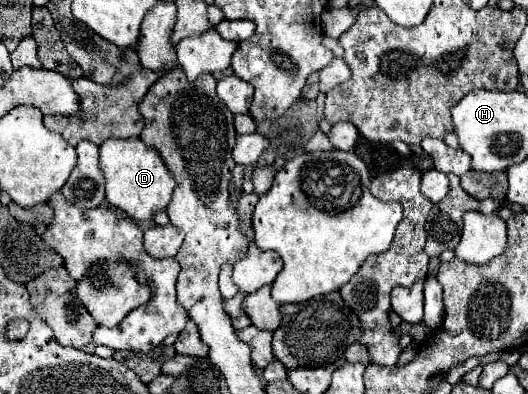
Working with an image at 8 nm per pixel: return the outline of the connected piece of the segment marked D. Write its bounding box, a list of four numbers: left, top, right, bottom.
[99,139,175,221]

